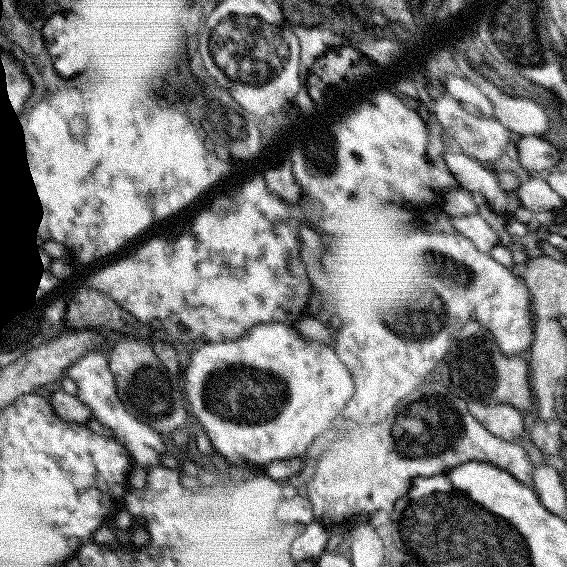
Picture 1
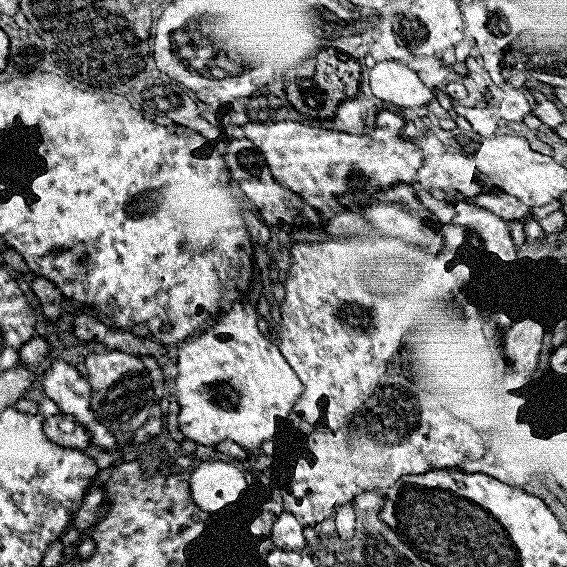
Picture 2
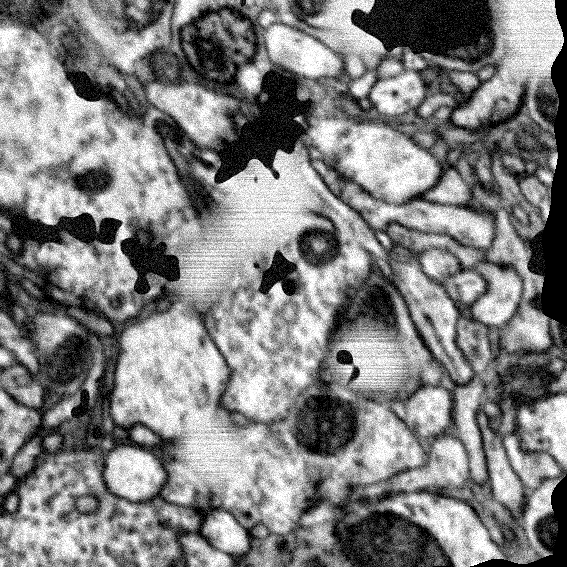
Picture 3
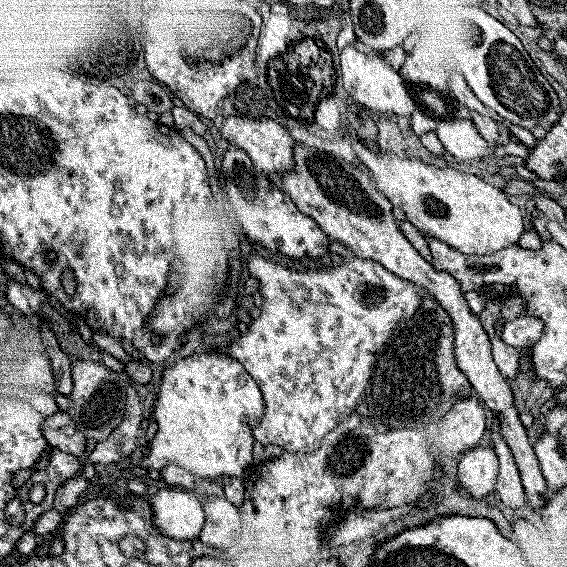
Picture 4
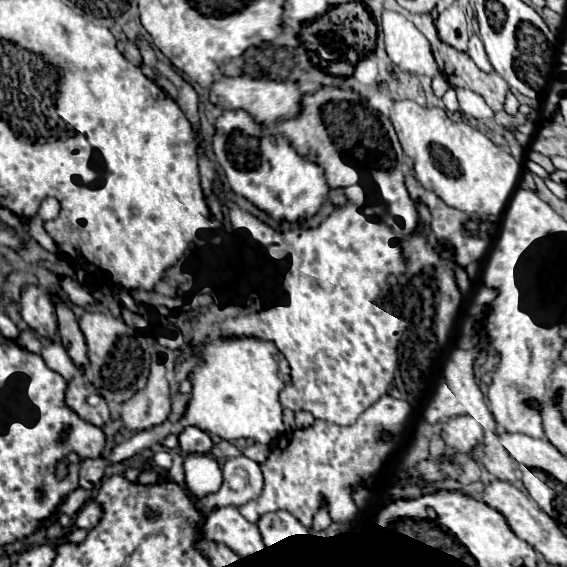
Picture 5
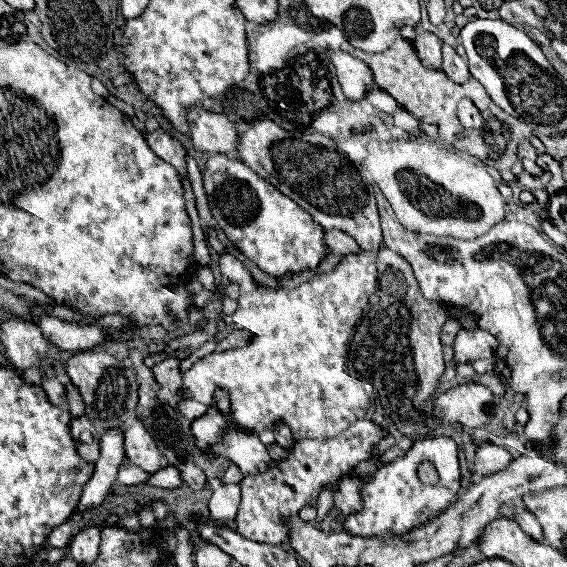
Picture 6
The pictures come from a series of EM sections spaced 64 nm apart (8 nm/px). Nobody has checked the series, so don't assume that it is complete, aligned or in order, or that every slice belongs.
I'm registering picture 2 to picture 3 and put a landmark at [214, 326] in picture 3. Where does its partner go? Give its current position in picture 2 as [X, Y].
[278, 343]

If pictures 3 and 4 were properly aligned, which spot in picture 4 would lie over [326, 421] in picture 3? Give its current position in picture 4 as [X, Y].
[353, 451]

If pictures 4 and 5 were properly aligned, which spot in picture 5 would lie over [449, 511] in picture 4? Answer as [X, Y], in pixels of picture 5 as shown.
[433, 474]

